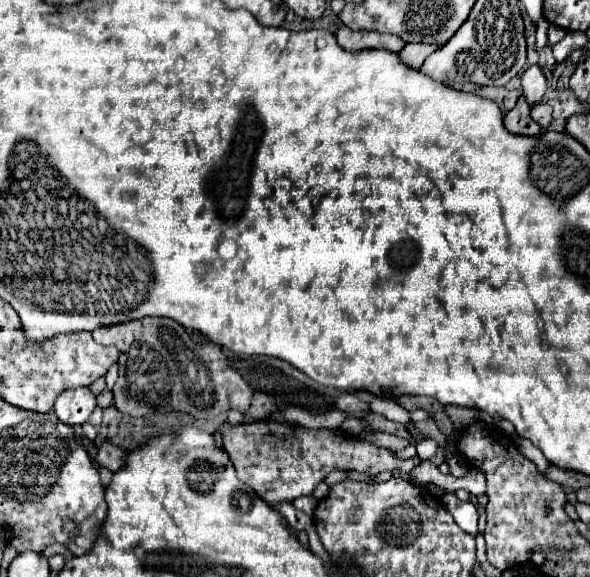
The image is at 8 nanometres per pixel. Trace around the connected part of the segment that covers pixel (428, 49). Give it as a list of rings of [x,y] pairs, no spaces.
[[[408,43],[408,45],[404,45],[396,55],[398,55],[398,59],[400,59],[404,65],[408,65],[408,67],[412,67],[412,69],[420,69],[420,65],[424,63],[424,59],[426,59],[432,51],[436,51],[436,49],[440,49],[440,45]]]

